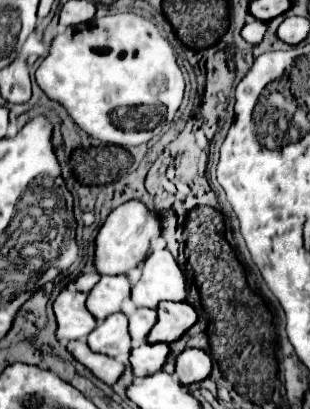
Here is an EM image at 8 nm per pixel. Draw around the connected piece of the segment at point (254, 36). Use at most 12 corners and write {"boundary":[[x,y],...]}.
{"boundary":[[254,19],[242,29],[248,43],[258,45],[264,39],[264,21]]}

